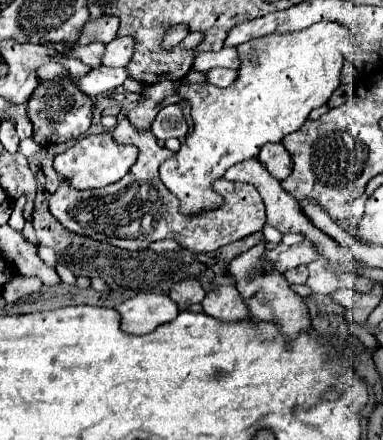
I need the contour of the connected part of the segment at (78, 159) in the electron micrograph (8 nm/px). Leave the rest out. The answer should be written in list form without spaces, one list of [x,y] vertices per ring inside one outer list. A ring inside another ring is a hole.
[[[108,132],[92,134],[92,136],[82,138],[80,142],[76,142],[64,154],[56,156],[54,168],[64,180],[70,180],[70,184],[78,190],[102,188],[102,186],[108,186],[108,184],[120,180],[130,170],[130,166],[136,162],[136,156],[138,156],[138,150],[134,146],[116,144],[112,140],[112,134],[108,134]]]

